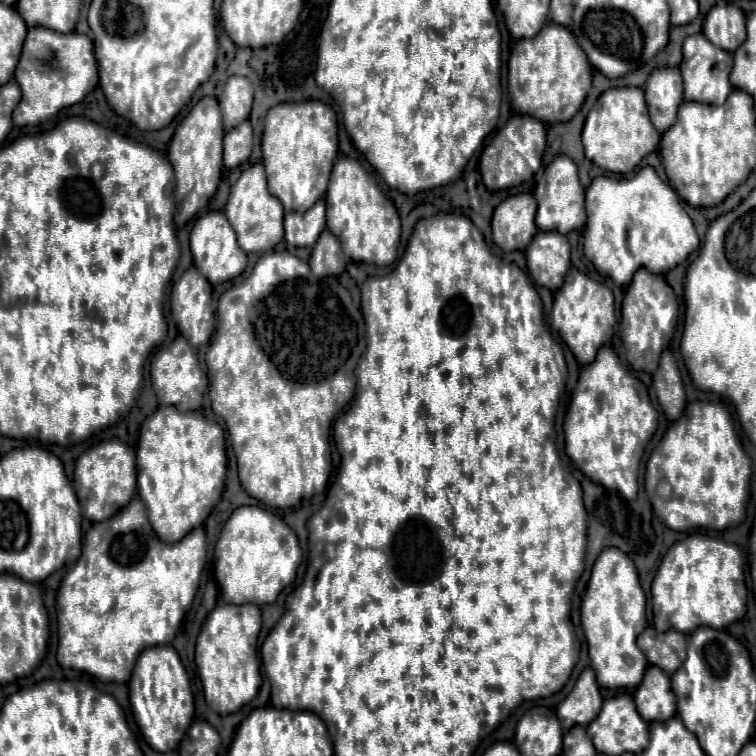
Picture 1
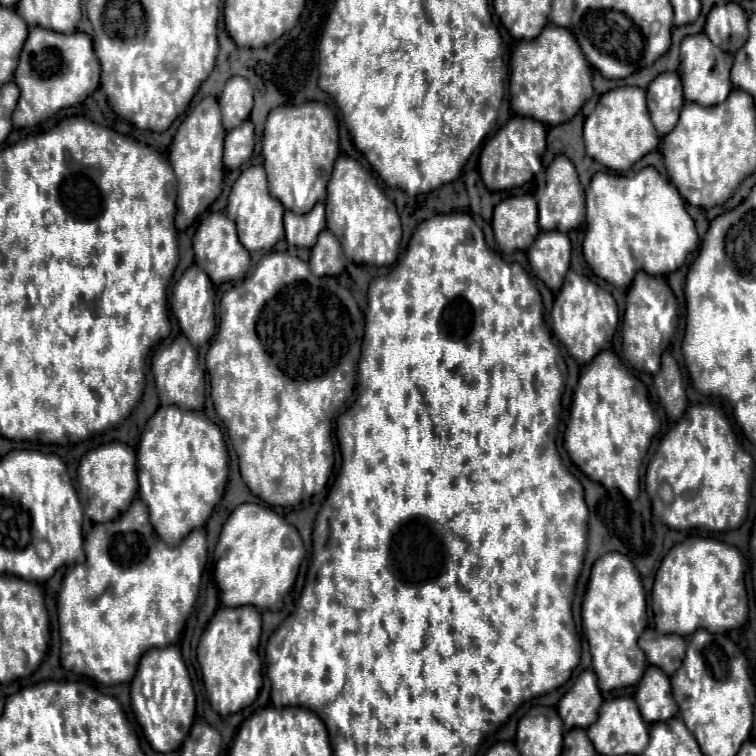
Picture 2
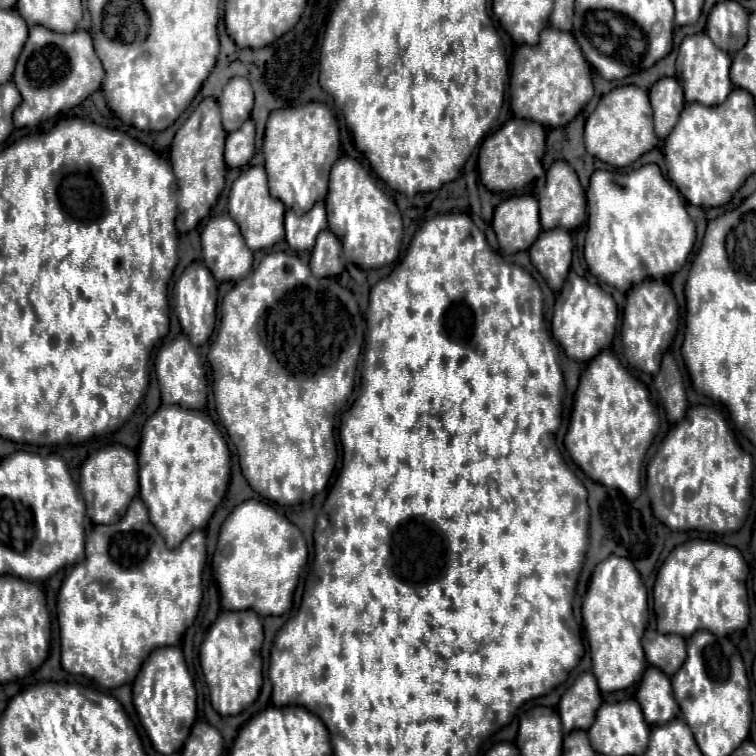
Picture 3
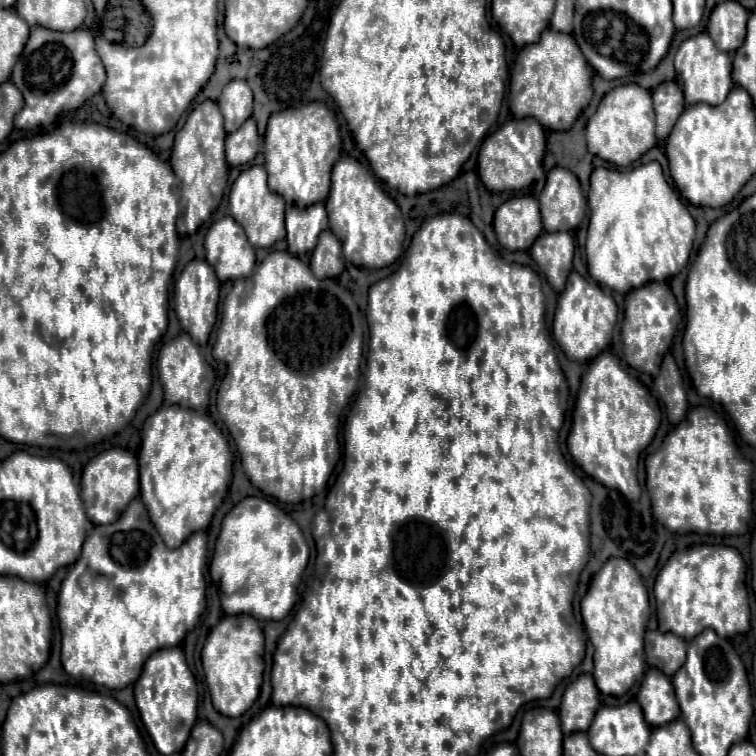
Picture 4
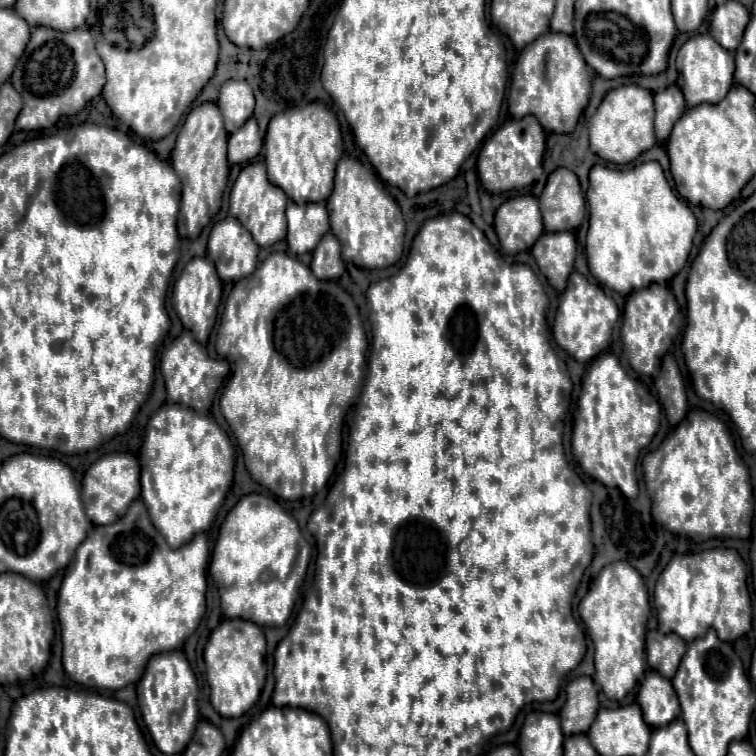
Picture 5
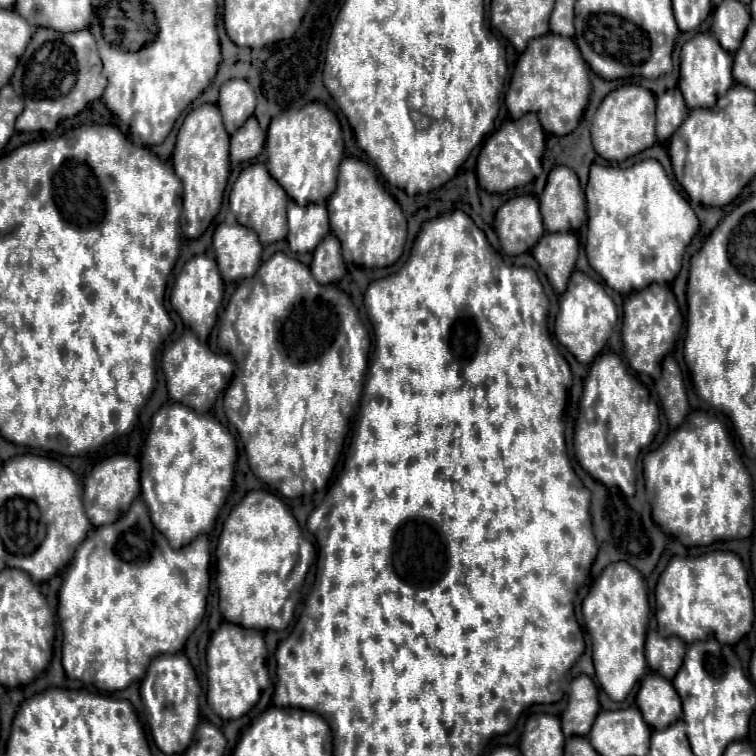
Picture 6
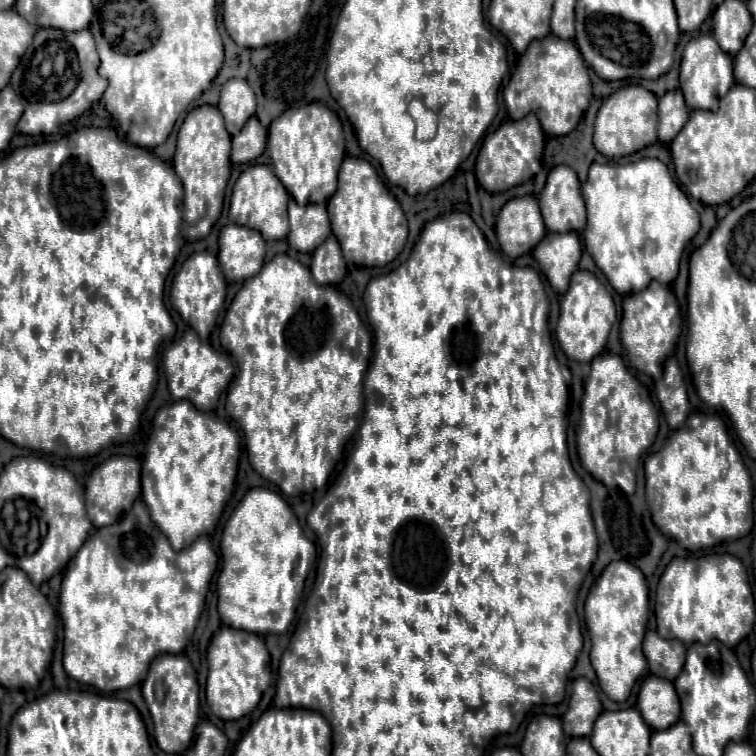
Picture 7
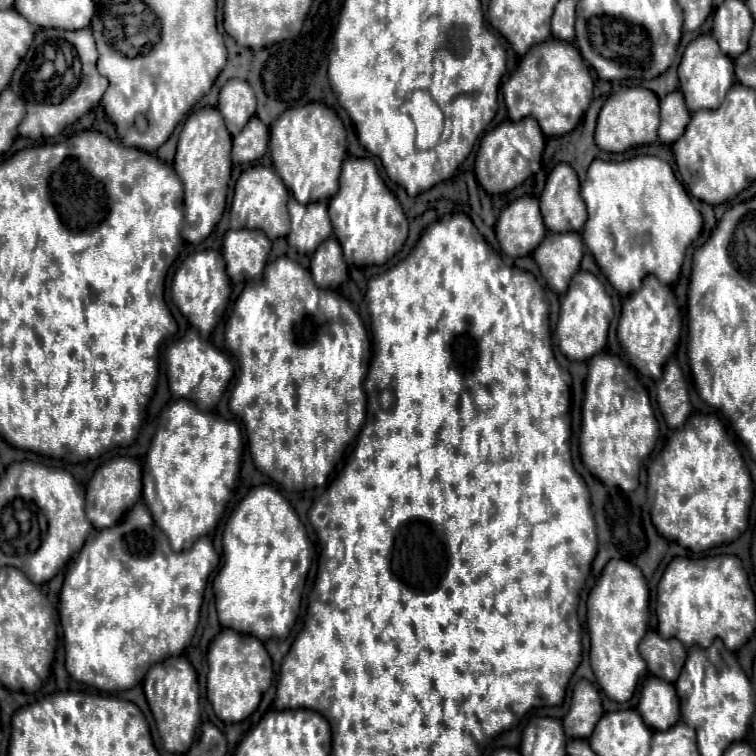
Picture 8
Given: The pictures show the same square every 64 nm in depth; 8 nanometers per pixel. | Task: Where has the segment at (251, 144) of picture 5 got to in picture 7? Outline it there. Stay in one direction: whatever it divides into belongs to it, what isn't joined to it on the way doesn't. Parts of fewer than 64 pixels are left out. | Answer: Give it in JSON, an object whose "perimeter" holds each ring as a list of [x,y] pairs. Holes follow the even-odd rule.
{"perimeter":[[[256,116],[244,124],[240,134],[232,138],[232,162],[234,164],[246,164],[258,158],[266,148],[266,128],[258,122]]]}

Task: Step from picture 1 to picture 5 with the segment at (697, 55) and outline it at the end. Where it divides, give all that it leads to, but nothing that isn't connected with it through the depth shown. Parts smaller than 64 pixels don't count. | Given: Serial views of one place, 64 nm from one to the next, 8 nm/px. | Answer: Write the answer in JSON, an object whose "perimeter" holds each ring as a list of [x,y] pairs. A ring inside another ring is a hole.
{"perimeter":[[[696,34],[690,40],[686,40],[682,44],[682,48],[678,50],[678,58],[676,58],[676,68],[680,72],[680,90],[686,98],[688,108],[694,108],[702,102],[708,104],[718,104],[720,100],[724,100],[724,96],[728,94],[730,86],[732,86],[732,74],[734,74],[734,56],[720,48],[720,44],[716,44],[716,40],[710,34]]]}

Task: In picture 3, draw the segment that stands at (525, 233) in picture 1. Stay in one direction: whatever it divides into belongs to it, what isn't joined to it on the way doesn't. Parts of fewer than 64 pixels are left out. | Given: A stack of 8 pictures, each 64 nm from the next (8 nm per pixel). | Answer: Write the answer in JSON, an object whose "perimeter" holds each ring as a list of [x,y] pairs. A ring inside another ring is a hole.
{"perimeter":[[[514,196],[494,210],[492,228],[506,254],[528,250],[540,234],[538,200],[534,196]]]}

